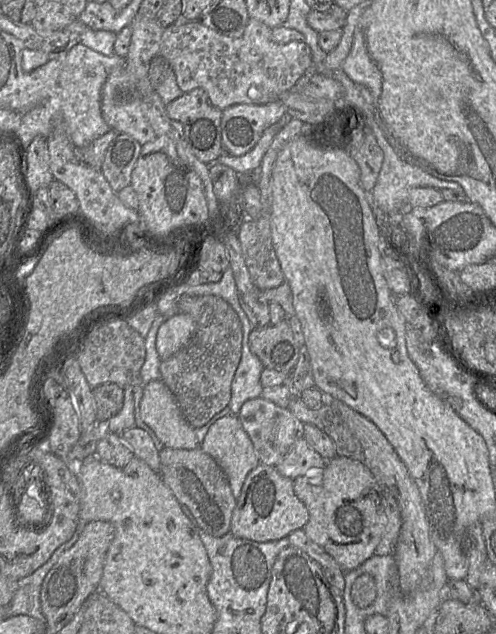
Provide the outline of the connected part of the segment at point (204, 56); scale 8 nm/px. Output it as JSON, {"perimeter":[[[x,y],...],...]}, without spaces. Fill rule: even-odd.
{"perimeter":[[[250,18],[241,37],[219,34],[200,21],[179,23],[178,20],[164,29],[159,55],[168,61],[176,75],[177,85],[184,93],[202,88],[211,104],[221,111],[236,104],[267,104],[277,100],[312,68],[312,53],[307,43],[303,41],[276,43],[272,40],[272,28],[254,18]]]}

